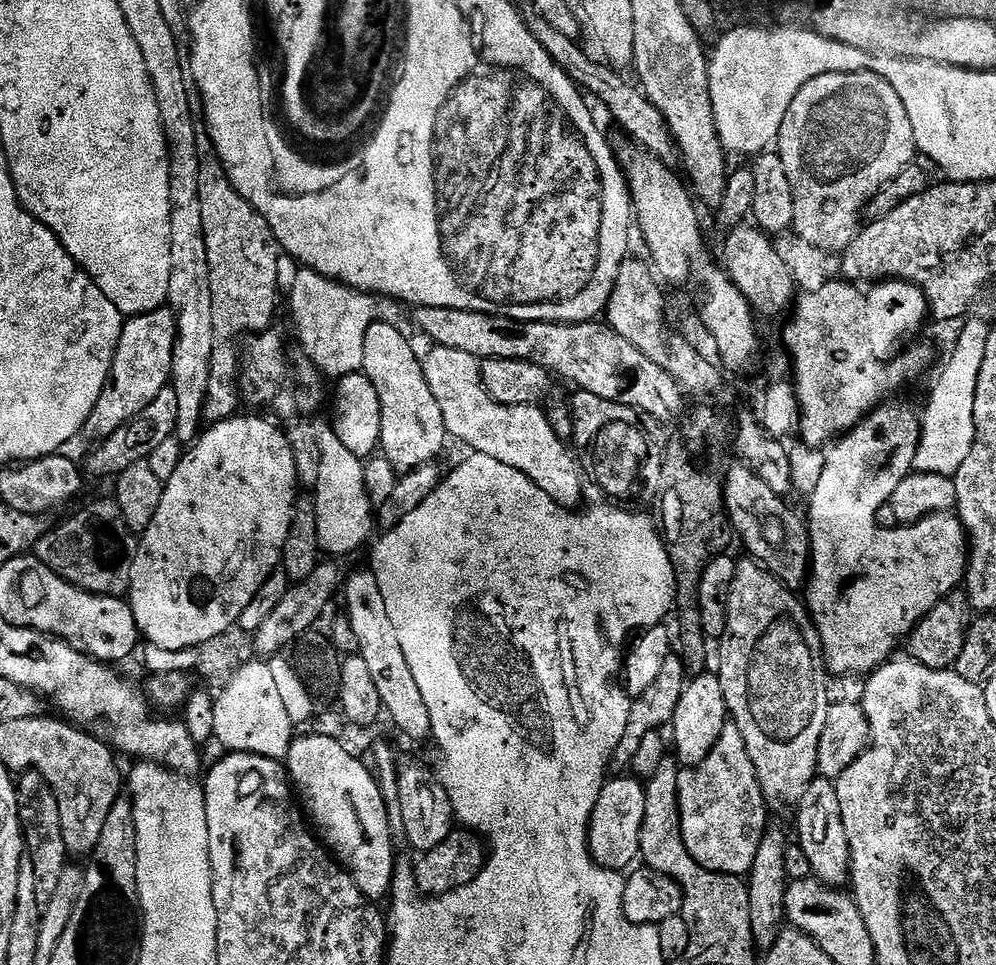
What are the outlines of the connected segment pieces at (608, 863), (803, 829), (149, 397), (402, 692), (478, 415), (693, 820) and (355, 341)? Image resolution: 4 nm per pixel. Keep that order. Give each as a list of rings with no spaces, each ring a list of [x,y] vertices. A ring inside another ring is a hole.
[[[620,774],[617,780],[609,779],[600,791],[598,802],[592,811],[592,821],[588,824],[588,849],[597,864],[613,870],[631,869],[632,863],[640,856],[639,838],[642,835],[645,811],[645,785],[631,774]]]
[[[823,778],[812,781],[806,794],[798,805],[800,813],[796,816],[796,832],[798,843],[806,850],[806,858],[810,858],[812,876],[825,884],[844,886],[849,883],[852,859],[850,858],[850,842],[846,838],[846,826],[842,826],[842,805],[838,802],[838,790],[835,783]]]
[[[171,307],[150,310],[141,316],[124,321],[124,329],[112,359],[112,373],[104,385],[102,394],[94,406],[86,425],[87,431],[97,438],[114,434],[123,424],[129,424],[134,417],[142,414],[162,389],[169,387],[172,379],[174,346],[176,345],[176,315]]]
[[[371,570],[356,572],[353,576],[351,573],[342,585],[342,600],[343,596],[344,604],[348,607],[345,609],[350,618],[350,626],[354,626],[354,634],[358,637],[358,655],[366,658],[366,666],[374,678],[374,687],[378,689],[378,698],[382,698],[386,716],[410,739],[427,741],[432,734],[430,712],[426,710],[422,690],[418,690],[414,670],[410,670],[410,662],[406,662],[406,654],[402,654],[398,630],[394,630],[394,622],[390,622],[390,613],[386,611],[386,598],[382,598],[376,573]]]
[[[435,345],[430,348],[430,352],[425,354],[423,357],[423,372],[426,374],[426,380],[430,384],[430,390],[434,393],[434,398],[438,400],[438,406],[442,409],[443,416],[443,424],[444,429],[447,432],[449,437],[454,436],[456,439],[464,442],[466,445],[470,446],[475,453],[479,455],[484,455],[486,457],[496,458],[498,461],[503,462],[506,466],[513,466],[519,472],[525,472],[531,480],[540,487],[546,494],[550,494],[550,498],[554,498],[554,502],[558,502],[564,508],[572,510],[577,506],[576,503],[580,500],[580,491],[584,488],[584,480],[580,477],[580,468],[576,464],[577,459],[575,455],[564,446],[565,441],[557,434],[557,432],[553,429],[552,423],[549,422],[549,418],[547,415],[547,411],[535,404],[523,404],[522,406],[506,406],[505,404],[498,403],[496,399],[493,398],[492,395],[486,390],[485,383],[482,382],[481,376],[481,361],[474,355],[466,354],[465,351],[462,350],[454,350],[453,347],[442,347],[440,345]]]
[[[713,754],[700,764],[679,769],[677,792],[686,850],[706,870],[747,877],[761,844],[766,840],[764,827],[768,824],[770,808],[760,783],[754,778],[748,777],[747,780],[744,776],[731,776],[724,769],[720,754]]]
[[[307,266],[300,268],[298,278],[294,280],[294,286],[290,293],[292,299],[292,320],[296,323],[296,332],[300,335],[300,342],[304,346],[305,355],[311,357],[313,364],[320,369],[325,377],[343,378],[359,373],[364,367],[366,358],[366,330],[370,330],[372,324],[377,323],[375,295],[360,292],[356,288],[349,288],[338,280],[332,280],[329,276]]]

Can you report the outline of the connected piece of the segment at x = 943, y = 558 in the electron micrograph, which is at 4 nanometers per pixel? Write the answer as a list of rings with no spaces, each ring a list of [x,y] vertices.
[[[885,402],[868,413],[863,422],[851,432],[845,432],[827,449],[829,452],[822,463],[832,464],[832,468],[823,470],[817,489],[807,501],[806,523],[811,547],[806,605],[821,638],[823,663],[829,673],[837,672],[836,676],[840,678],[871,674],[880,665],[888,663],[895,653],[892,651],[896,648],[896,640],[903,641],[934,605],[955,593],[967,570],[968,533],[956,514],[939,512],[917,524],[894,529],[880,528],[876,524],[879,507],[891,501],[902,478],[914,471],[920,445],[921,417],[917,409],[915,412],[908,404],[892,403]]]

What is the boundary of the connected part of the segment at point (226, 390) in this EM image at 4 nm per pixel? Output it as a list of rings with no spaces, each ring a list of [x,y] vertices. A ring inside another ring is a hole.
[[[226,194],[222,198],[222,208],[216,208],[218,202],[210,202],[210,206],[202,208],[202,224],[206,234],[206,254],[210,258],[210,290],[214,294],[214,352],[211,354],[210,390],[204,404],[205,419],[210,422],[229,419],[238,411],[242,402],[238,393],[240,336],[265,332],[273,327],[276,316],[276,296],[280,292],[278,286],[278,262],[282,249],[272,232],[271,224],[266,222],[263,213],[251,199],[242,204],[234,194]]]

